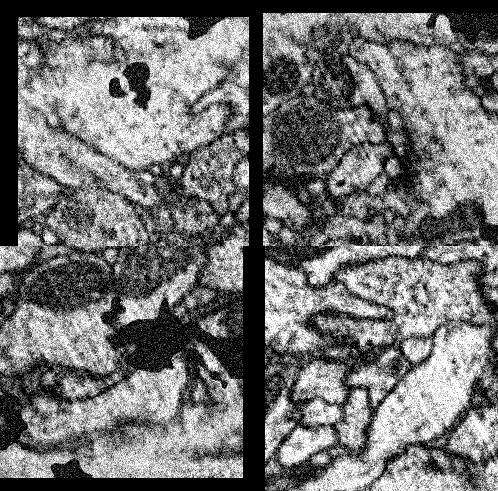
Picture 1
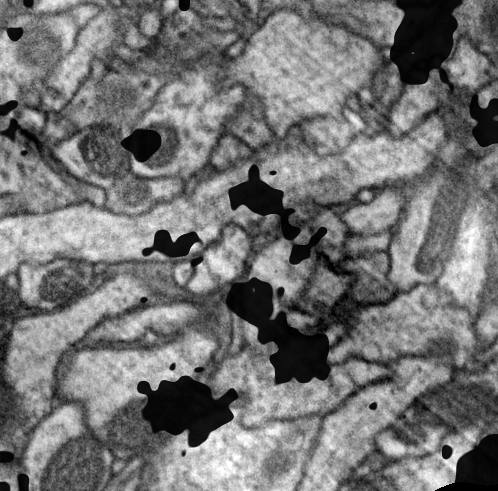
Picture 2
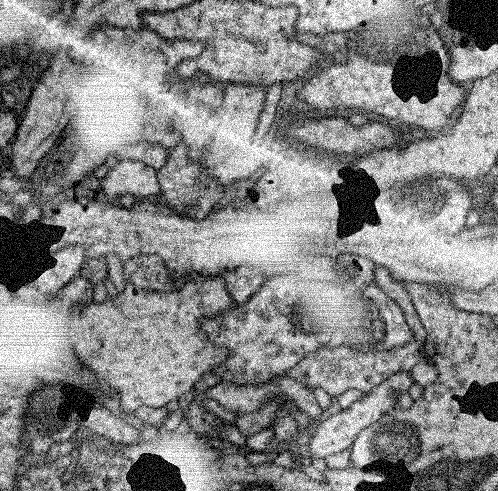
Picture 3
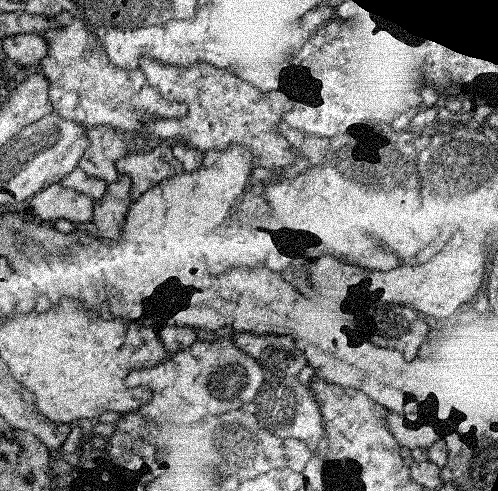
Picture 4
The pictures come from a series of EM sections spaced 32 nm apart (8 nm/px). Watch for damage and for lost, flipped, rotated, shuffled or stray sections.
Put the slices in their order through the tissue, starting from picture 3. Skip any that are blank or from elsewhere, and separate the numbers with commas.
3, 2, 4, 1

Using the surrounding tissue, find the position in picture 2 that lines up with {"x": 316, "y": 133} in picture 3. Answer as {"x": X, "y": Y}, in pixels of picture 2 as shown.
{"x": 185, "y": 314}

